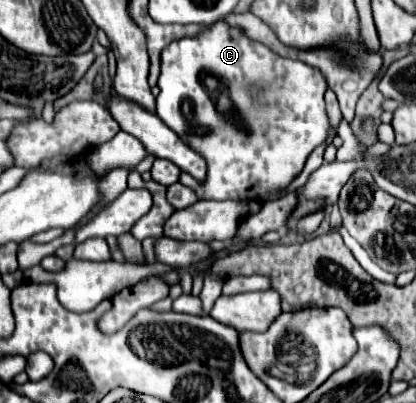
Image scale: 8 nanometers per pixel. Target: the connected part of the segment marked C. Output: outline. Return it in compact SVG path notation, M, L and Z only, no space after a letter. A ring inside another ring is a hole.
M213 23L213 27L197 37L185 37L181 41L173 41L169 43L163 51L161 51L161 75L159 75L159 97L157 97L157 115L163 119L163 123L175 131L179 135L179 139L183 143L189 143L189 147L193 147L193 151L201 153L201 157L207 163L207 179L203 185L197 185L197 191L203 191L209 195L199 195L199 199L241 199L241 201L249 201L253 191L257 191L257 201L265 203L265 201L273 201L277 199L277 195L281 191L285 191L289 187L289 183L301 173L309 153L321 145L327 139L327 129L329 129L329 121L327 121L327 111L325 111L325 101L323 101L323 93L327 89L327 83L321 75L321 71L301 63L301 61L293 61L293 59L285 59L279 57L277 53L273 53L269 47L247 39L239 29L229 27L225 23ZM221 99L227 101L229 107L221 107Z

